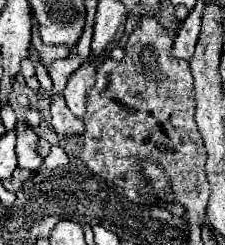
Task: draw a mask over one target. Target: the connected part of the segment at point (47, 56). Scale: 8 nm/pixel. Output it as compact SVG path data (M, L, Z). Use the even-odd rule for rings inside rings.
M33 20L33 30L31 32L33 32L31 44L37 50L37 54L41 56L41 62L45 66L49 66L53 60L69 56L69 48L67 46L49 46L49 44L43 44L43 40L39 38L39 24L37 24L37 20Z

